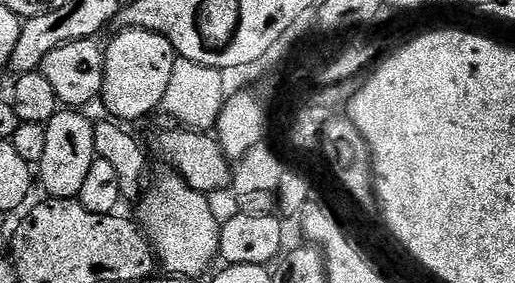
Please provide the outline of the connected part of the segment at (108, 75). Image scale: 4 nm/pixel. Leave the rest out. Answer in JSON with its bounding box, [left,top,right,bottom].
[100,29,176,123]

